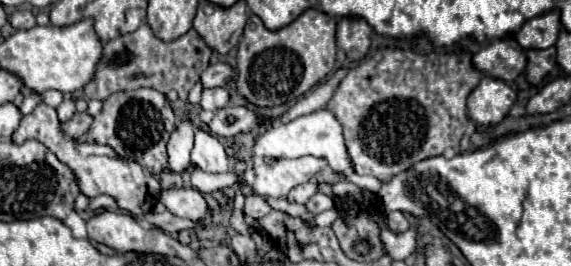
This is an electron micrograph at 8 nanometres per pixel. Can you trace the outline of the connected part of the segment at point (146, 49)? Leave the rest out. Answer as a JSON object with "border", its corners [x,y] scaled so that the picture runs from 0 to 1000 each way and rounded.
{"border":[[[249,86],[238,117],[210,132],[182,169],[182,199],[172,237],[168,289],[147,327],[147,372],[182,380],[189,357],[210,342],[210,320],[221,289],[259,282],[263,327],[284,335],[287,350],[305,335],[312,365],[326,380],[333,335],[350,305],[350,282],[368,244],[368,222],[371,222],[371,184],[357,162],[357,147],[340,109],[333,109],[326,132],[305,154],[284,154],[266,124],[263,94]]]}

